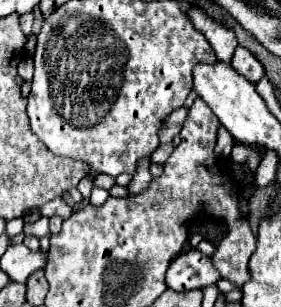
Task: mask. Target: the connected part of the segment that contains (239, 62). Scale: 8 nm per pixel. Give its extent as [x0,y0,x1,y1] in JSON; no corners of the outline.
[230,46,264,84]

